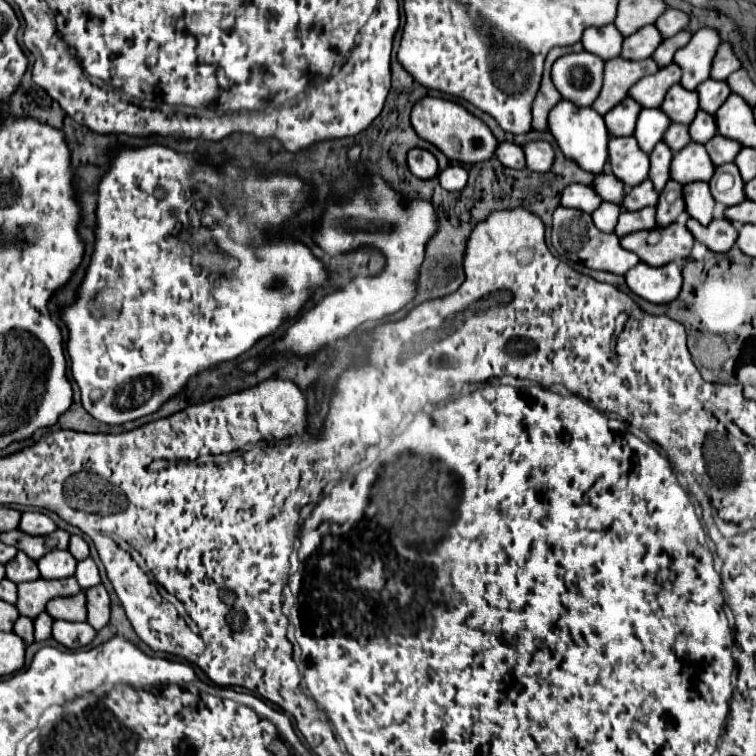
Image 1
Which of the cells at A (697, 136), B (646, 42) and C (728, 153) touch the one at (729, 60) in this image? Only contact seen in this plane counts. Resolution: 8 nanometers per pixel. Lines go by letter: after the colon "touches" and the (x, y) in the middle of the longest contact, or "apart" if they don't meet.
A: apart
B: apart
C: apart

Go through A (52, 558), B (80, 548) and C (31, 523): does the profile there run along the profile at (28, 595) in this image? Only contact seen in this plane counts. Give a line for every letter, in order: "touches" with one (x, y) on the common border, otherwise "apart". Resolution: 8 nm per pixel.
A: touches (56, 578)
B: apart
C: apart

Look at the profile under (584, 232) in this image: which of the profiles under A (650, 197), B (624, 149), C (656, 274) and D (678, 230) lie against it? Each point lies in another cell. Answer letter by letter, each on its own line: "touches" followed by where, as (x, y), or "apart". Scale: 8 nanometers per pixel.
A: apart
B: apart
C: touches (631, 268)
D: touches (629, 250)

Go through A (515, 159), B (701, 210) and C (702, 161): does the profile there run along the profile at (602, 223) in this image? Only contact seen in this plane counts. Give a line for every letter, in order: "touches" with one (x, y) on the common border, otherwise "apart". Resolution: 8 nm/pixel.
A: apart
B: apart
C: apart

